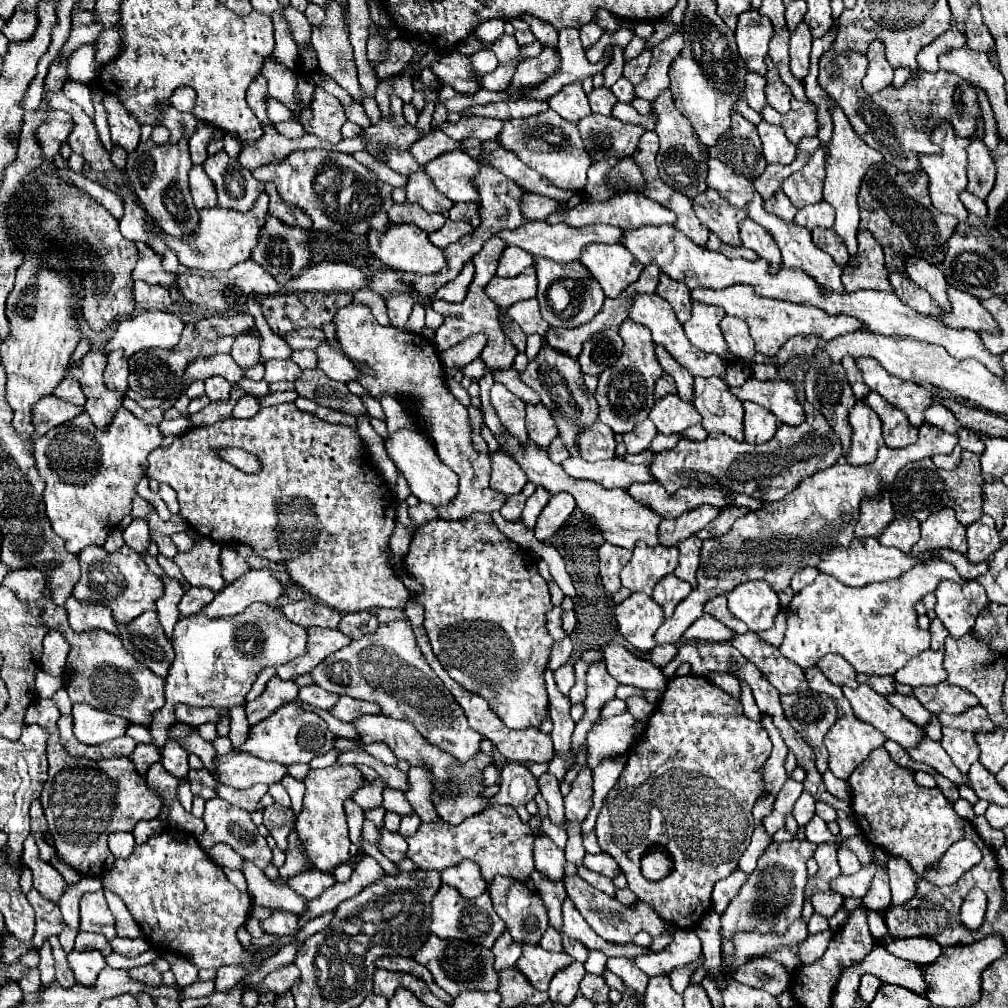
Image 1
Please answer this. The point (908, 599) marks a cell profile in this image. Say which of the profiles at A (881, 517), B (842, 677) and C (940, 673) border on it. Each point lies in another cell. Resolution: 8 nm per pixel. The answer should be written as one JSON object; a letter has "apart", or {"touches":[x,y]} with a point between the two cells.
{"A":"apart","B":{"touches":[842,657]},"C":{"touches":[911,658]}}

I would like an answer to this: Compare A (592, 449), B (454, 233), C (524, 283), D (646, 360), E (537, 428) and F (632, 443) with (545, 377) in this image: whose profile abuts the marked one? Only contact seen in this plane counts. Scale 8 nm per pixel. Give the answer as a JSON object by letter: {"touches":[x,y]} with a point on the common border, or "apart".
{"A":{"touches":[578,431]},"B":"apart","C":"apart","D":{"touches":[597,404]},"E":{"touches":[553,417]},"F":"apart"}

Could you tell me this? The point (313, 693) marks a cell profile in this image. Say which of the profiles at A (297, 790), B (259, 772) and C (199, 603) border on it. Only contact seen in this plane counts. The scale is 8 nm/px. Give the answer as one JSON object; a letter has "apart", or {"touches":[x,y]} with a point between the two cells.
{"A":"apart","B":"apart","C":"apart"}

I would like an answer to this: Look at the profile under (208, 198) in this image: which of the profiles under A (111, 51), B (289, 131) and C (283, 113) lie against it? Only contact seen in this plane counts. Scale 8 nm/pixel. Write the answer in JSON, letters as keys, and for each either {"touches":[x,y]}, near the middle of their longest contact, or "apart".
{"A":"apart","B":"apart","C":"apart"}

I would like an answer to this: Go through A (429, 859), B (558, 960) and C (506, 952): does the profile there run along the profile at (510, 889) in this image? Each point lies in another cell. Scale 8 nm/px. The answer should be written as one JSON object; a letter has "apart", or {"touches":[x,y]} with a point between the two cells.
{"A":{"touches":[507,877]},"B":{"touches":[530,944]},"C":{"touches":[512,938]}}

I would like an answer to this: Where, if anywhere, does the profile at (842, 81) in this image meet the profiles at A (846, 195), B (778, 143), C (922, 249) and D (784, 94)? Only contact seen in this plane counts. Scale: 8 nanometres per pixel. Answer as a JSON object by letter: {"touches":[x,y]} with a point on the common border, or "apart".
{"A":{"touches":[858,134]},"B":"apart","C":{"touches":[900,170]},"D":"apart"}

